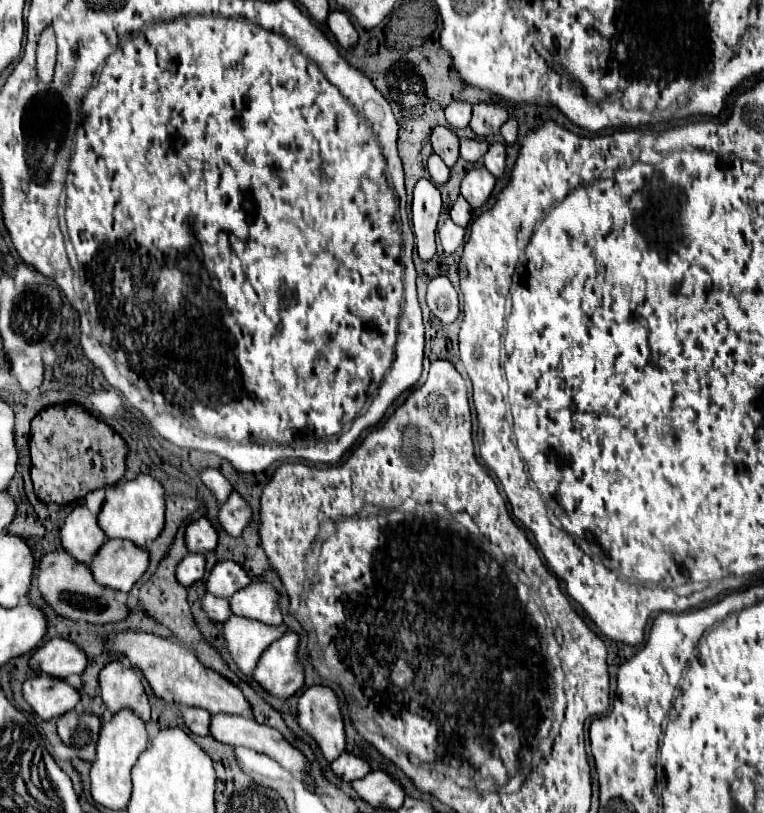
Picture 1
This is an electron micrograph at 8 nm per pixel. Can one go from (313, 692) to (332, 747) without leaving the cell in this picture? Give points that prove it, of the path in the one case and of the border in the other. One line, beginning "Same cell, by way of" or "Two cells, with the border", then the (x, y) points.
Same cell, by way of (322, 720)

